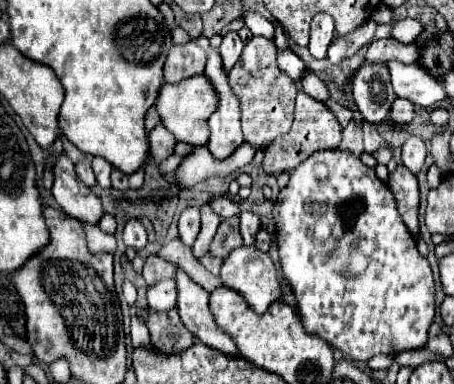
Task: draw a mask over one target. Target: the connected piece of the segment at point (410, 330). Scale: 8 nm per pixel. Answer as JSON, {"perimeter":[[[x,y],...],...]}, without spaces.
{"perimeter":[[[319,150],[311,158],[307,158],[301,166],[297,166],[295,172],[291,172],[289,184],[279,192],[275,200],[275,240],[277,240],[277,250],[279,250],[279,262],[281,262],[281,272],[283,280],[291,286],[295,300],[297,300],[297,314],[301,318],[301,324],[305,332],[323,338],[327,344],[333,348],[341,350],[345,356],[357,362],[367,362],[369,358],[377,354],[391,354],[397,356],[403,350],[417,350],[427,342],[427,330],[433,322],[435,316],[435,280],[431,266],[427,258],[423,258],[417,250],[415,238],[409,234],[401,214],[397,212],[397,202],[391,192],[391,188],[377,178],[375,170],[365,166],[359,156],[347,150]]]}

